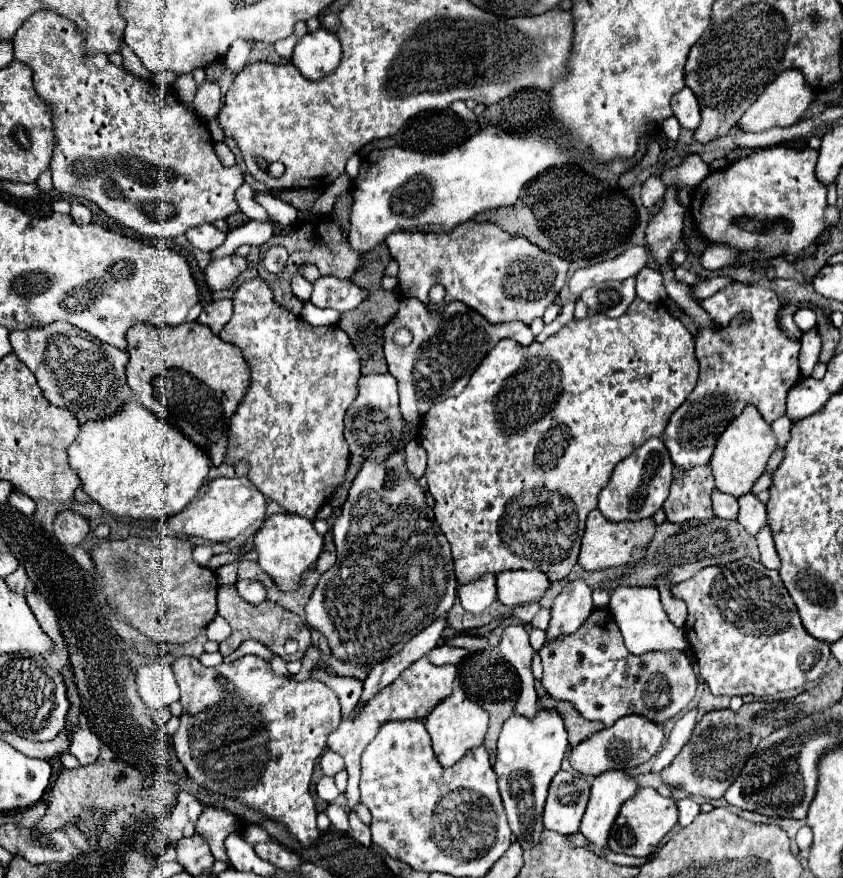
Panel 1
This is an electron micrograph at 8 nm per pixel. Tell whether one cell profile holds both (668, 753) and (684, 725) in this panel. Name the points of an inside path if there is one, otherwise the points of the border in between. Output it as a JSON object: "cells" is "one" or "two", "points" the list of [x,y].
{"cells":"one","points":[[677,740]]}

